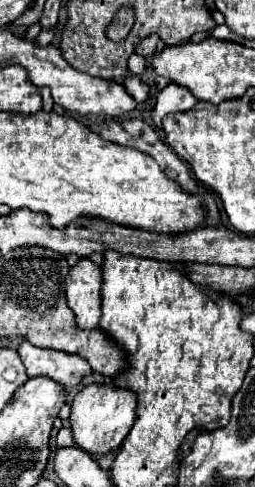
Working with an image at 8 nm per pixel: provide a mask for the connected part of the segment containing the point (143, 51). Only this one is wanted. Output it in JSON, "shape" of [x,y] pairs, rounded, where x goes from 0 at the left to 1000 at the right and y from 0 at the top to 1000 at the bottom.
{"shape":[[[561,80],[533,94],[529,109],[537,109],[541,113],[557,113],[573,119],[588,119],[608,109],[620,86],[624,82]]]}

